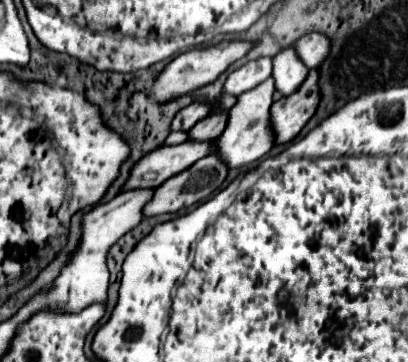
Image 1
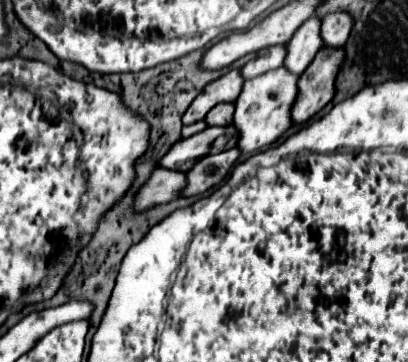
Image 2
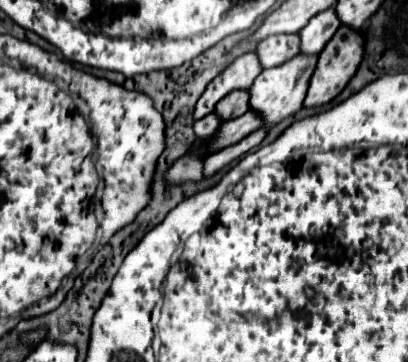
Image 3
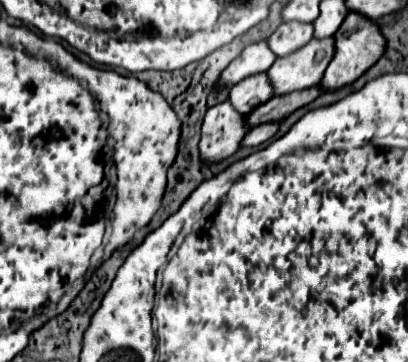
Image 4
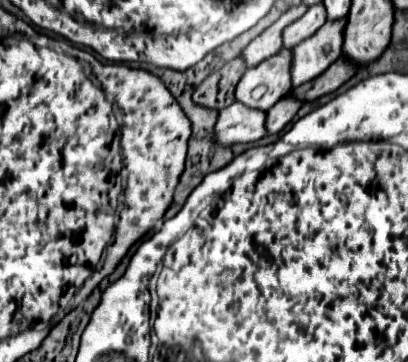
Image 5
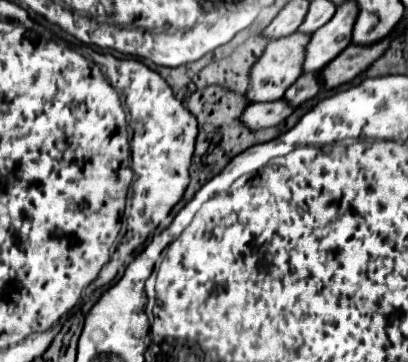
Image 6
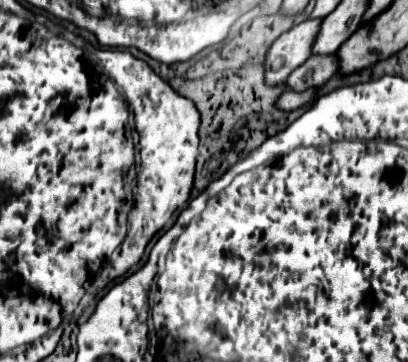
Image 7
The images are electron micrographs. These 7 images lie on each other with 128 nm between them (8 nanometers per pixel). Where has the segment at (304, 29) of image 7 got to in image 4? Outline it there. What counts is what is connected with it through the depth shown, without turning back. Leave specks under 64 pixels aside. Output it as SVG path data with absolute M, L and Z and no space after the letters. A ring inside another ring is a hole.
M264 72L256 76L248 76L242 82L234 84L228 94L228 102L244 116L252 112L256 106L264 104L268 98L272 98L272 86L268 84Z

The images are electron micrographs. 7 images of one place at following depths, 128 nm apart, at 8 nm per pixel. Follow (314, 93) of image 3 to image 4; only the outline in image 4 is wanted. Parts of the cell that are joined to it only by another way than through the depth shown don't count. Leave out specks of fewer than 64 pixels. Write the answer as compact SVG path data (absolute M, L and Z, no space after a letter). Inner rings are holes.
M350 12L344 18L342 26L338 28L338 32L334 36L334 58L328 64L328 68L326 68L326 72L324 72L322 80L320 80L322 82L320 84L322 92L332 92L332 90L338 90L338 88L342 88L346 84L352 84L372 64L376 64L376 60L382 56L382 52L384 52L384 36L380 34L378 26L372 20Z

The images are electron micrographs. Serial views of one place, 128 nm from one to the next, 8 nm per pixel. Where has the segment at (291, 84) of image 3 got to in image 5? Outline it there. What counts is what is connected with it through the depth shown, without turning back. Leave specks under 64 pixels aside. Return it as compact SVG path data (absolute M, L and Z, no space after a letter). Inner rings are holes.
M346 18L326 22L314 36L292 48L290 76L294 88L318 78L330 64L334 64L342 56L344 24Z

